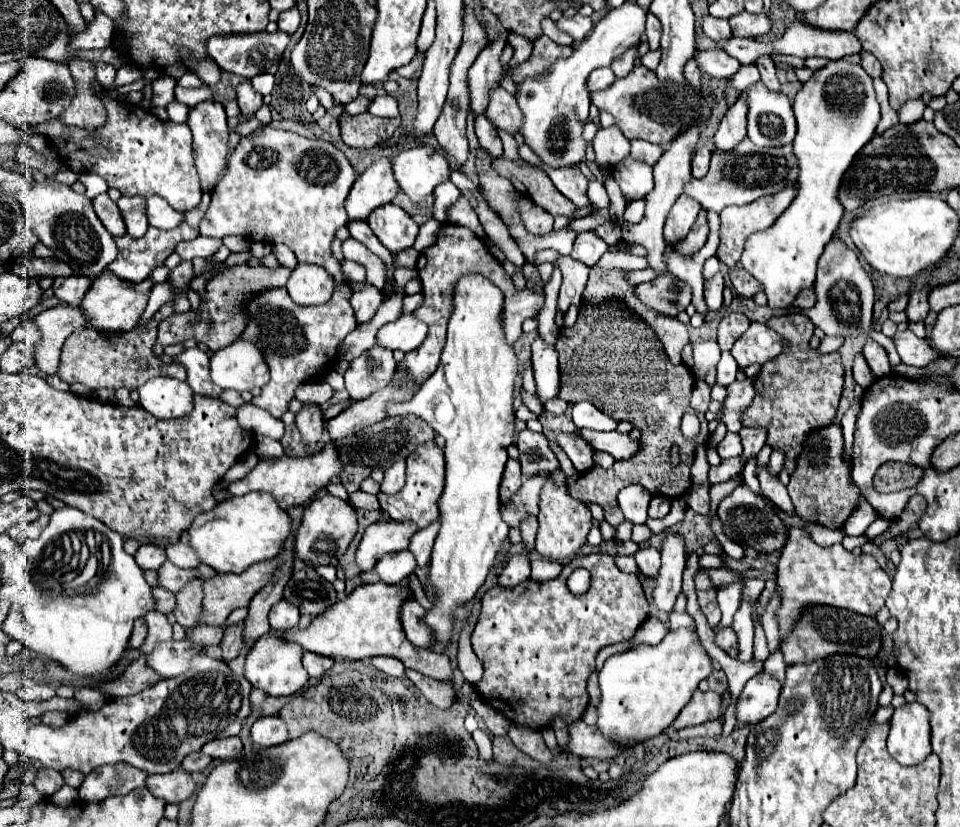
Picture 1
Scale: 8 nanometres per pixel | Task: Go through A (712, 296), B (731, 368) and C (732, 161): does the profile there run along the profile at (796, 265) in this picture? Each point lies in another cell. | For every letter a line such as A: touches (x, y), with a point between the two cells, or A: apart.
A: apart
B: apart
C: touches (797, 163)

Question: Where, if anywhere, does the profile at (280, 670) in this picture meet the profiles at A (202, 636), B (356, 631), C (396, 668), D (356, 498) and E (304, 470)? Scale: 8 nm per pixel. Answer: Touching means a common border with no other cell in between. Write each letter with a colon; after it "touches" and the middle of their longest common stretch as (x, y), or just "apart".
A: apart
B: touches (295, 642)
C: apart
D: apart
E: apart

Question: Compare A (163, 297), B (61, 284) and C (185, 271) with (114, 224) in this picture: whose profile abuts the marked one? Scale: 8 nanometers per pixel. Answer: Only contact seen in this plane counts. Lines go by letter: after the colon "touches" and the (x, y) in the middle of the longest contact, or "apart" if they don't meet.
A: apart
B: apart
C: apart

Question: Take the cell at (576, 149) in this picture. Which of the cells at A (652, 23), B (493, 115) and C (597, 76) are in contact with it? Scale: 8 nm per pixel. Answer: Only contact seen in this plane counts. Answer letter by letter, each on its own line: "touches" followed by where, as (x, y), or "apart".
A: touches (645, 21)
B: touches (521, 112)
C: touches (589, 75)

